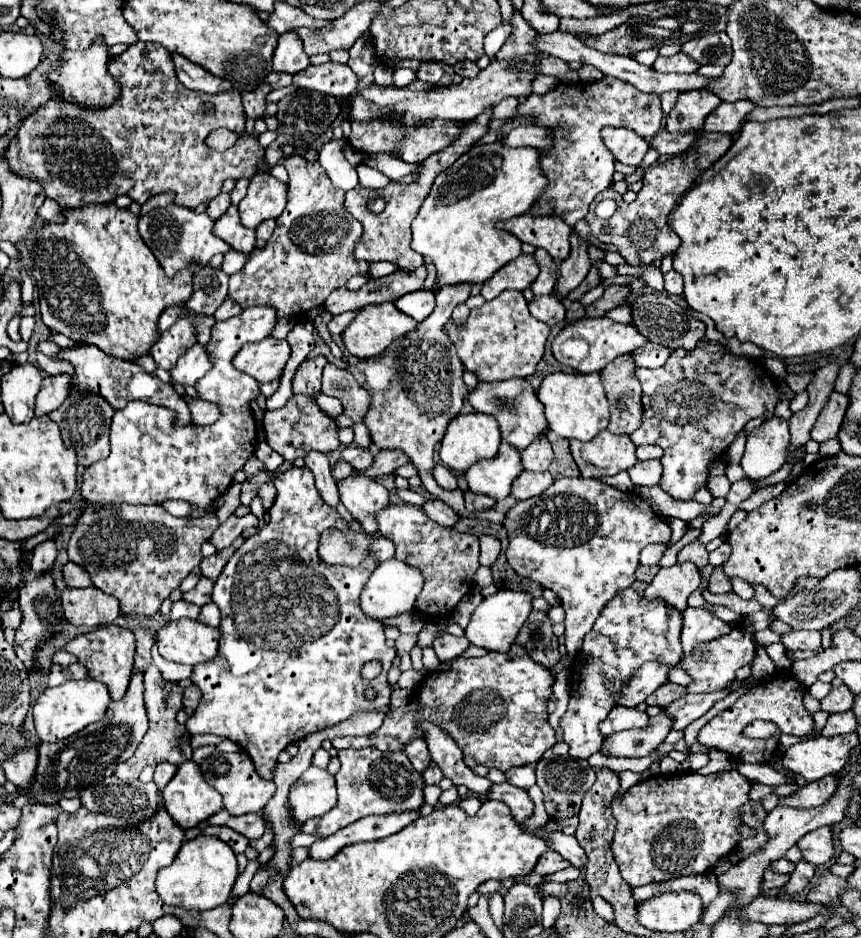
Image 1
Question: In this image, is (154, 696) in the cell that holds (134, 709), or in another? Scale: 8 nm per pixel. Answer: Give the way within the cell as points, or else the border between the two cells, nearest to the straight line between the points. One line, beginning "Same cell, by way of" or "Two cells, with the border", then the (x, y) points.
Two cells, with the border (115, 777), (116, 768), (133, 756), (133, 753), (135, 753), (139, 743), (141, 743), (148, 731), (148, 717), (144, 704), (143, 671)

